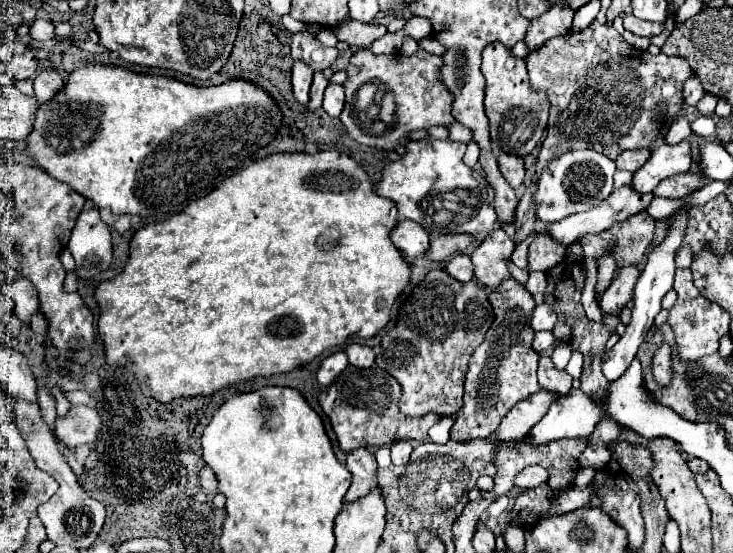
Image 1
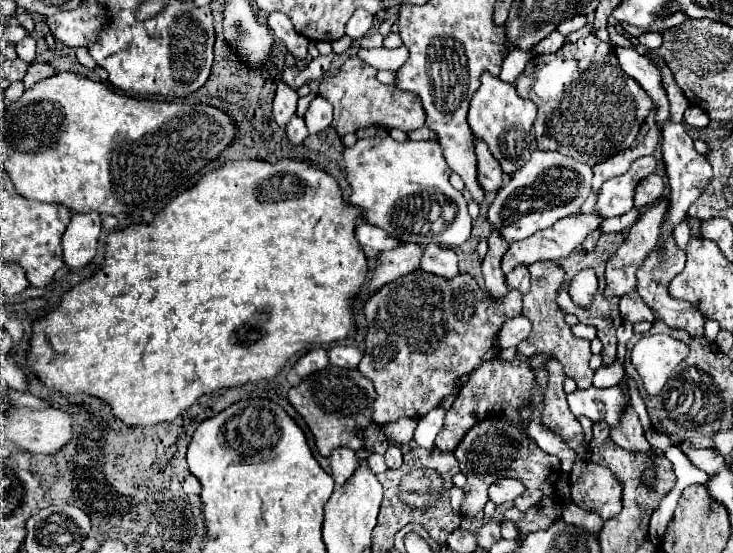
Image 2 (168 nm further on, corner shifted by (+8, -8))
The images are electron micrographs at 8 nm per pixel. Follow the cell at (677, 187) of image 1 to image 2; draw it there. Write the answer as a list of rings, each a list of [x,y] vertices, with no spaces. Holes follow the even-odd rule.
[[[646,175],[638,185],[636,185],[636,195],[634,195],[634,207],[642,209],[646,205],[656,203],[664,195],[664,181],[660,175]]]

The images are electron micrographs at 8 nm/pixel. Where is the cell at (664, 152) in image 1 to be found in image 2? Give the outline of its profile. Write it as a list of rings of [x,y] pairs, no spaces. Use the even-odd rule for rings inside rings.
[[[652,155],[638,157],[624,175],[608,179],[600,187],[596,195],[594,213],[602,219],[628,213],[634,207],[634,189],[638,181],[650,173],[656,173],[656,159]]]

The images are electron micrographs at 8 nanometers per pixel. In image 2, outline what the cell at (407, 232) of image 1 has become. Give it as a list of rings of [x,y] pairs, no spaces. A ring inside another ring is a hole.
[[[360,223],[356,227],[356,239],[364,249],[372,249],[376,253],[386,251],[386,249],[394,249],[396,245],[400,245],[400,241],[390,237],[384,229],[374,227],[370,223]]]

